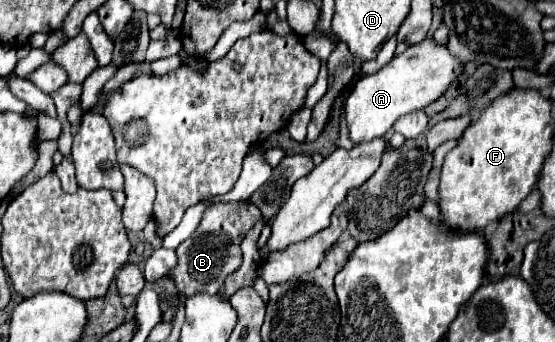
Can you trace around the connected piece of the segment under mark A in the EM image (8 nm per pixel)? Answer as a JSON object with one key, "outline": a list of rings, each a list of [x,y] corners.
{"outline":[[[424,38],[422,42],[410,46],[404,54],[394,56],[392,62],[388,62],[376,74],[360,78],[352,88],[344,106],[350,140],[370,142],[372,138],[384,136],[400,116],[406,116],[408,112],[414,110],[422,110],[424,106],[440,98],[448,88],[448,84],[462,70],[464,64],[454,56],[450,56],[446,46],[436,46],[432,38]]]}

